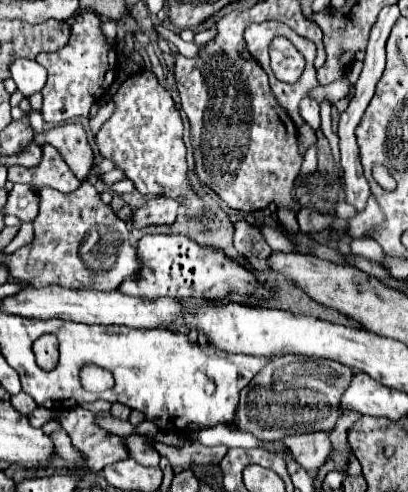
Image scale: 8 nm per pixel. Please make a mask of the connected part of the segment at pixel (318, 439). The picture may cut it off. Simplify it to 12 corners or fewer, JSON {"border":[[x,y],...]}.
{"border":[[324,431],[284,437],[294,459],[314,473],[332,445]]}

